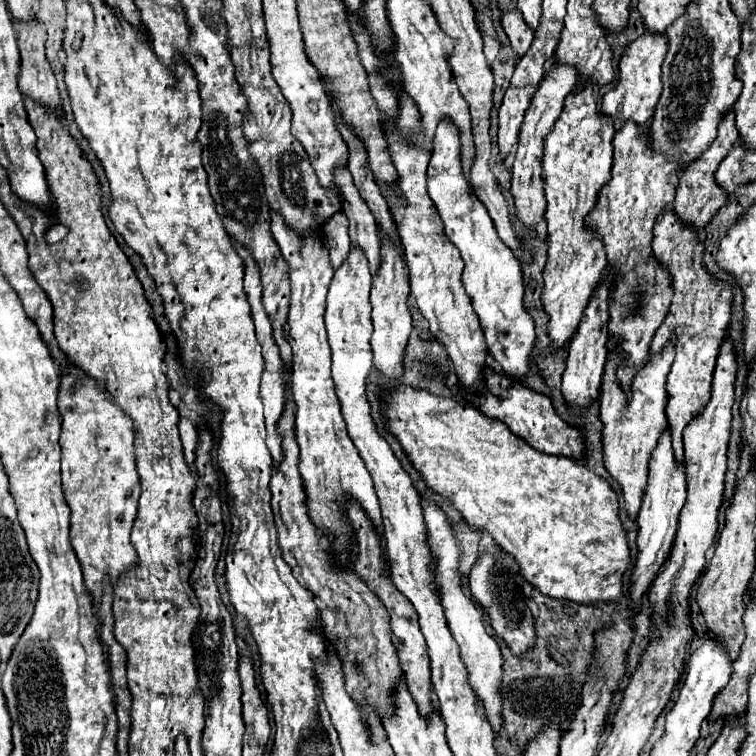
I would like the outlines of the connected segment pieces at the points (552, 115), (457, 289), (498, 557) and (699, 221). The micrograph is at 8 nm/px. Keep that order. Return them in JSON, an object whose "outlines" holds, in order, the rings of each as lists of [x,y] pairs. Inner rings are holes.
{"outlines":[[[[550,65],[544,81],[538,87],[538,93],[534,93],[532,103],[526,111],[522,129],[520,129],[520,141],[518,141],[518,151],[516,159],[512,165],[512,187],[510,193],[514,197],[514,207],[516,207],[516,217],[530,229],[536,231],[542,215],[546,211],[546,197],[544,197],[544,179],[540,177],[542,173],[542,149],[544,149],[544,137],[552,131],[556,119],[560,117],[560,111],[564,109],[564,99],[568,93],[574,91],[578,83],[578,73],[572,65]]],[[[398,93],[398,115],[384,125],[386,141],[390,149],[392,163],[398,171],[398,195],[388,193],[388,207],[398,227],[398,235],[406,253],[410,279],[412,279],[412,297],[422,311],[422,315],[430,323],[432,335],[446,347],[448,357],[454,365],[454,373],[460,385],[468,391],[478,391],[482,387],[482,369],[486,365],[486,341],[478,321],[478,315],[472,309],[472,301],[462,287],[462,269],[464,261],[458,249],[448,241],[442,229],[442,221],[438,211],[434,209],[428,193],[426,193],[426,169],[432,157],[432,151],[412,145],[412,135],[422,129],[422,115],[418,107],[406,93]],[[404,201],[404,205],[400,203]]],[[[494,547],[492,551],[484,551],[478,559],[478,565],[472,567],[470,573],[470,589],[482,607],[490,611],[492,627],[498,629],[498,635],[510,643],[514,655],[522,655],[534,643],[534,615],[528,607],[528,597],[522,591],[522,583],[526,579],[520,577],[516,561],[510,555],[504,555],[502,549]]],[[[730,111],[722,119],[722,123],[718,127],[718,137],[708,147],[708,151],[700,159],[696,159],[692,165],[688,165],[688,169],[680,177],[678,191],[676,191],[676,201],[674,201],[674,215],[678,217],[678,221],[682,225],[692,227],[694,231],[700,231],[714,219],[716,211],[726,203],[726,193],[714,181],[714,171],[718,169],[718,165],[722,163],[722,159],[728,155],[728,151],[734,147],[736,141],[738,141],[738,129],[734,125],[734,113]]]]}

